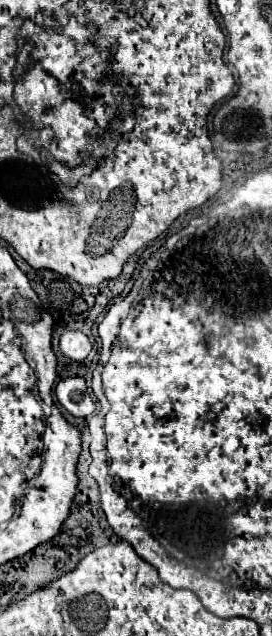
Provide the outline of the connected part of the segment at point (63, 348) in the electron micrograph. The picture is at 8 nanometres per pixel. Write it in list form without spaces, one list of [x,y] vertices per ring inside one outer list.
[[[67,331],[59,339],[59,351],[71,361],[83,361],[91,351],[91,341],[81,331]]]

